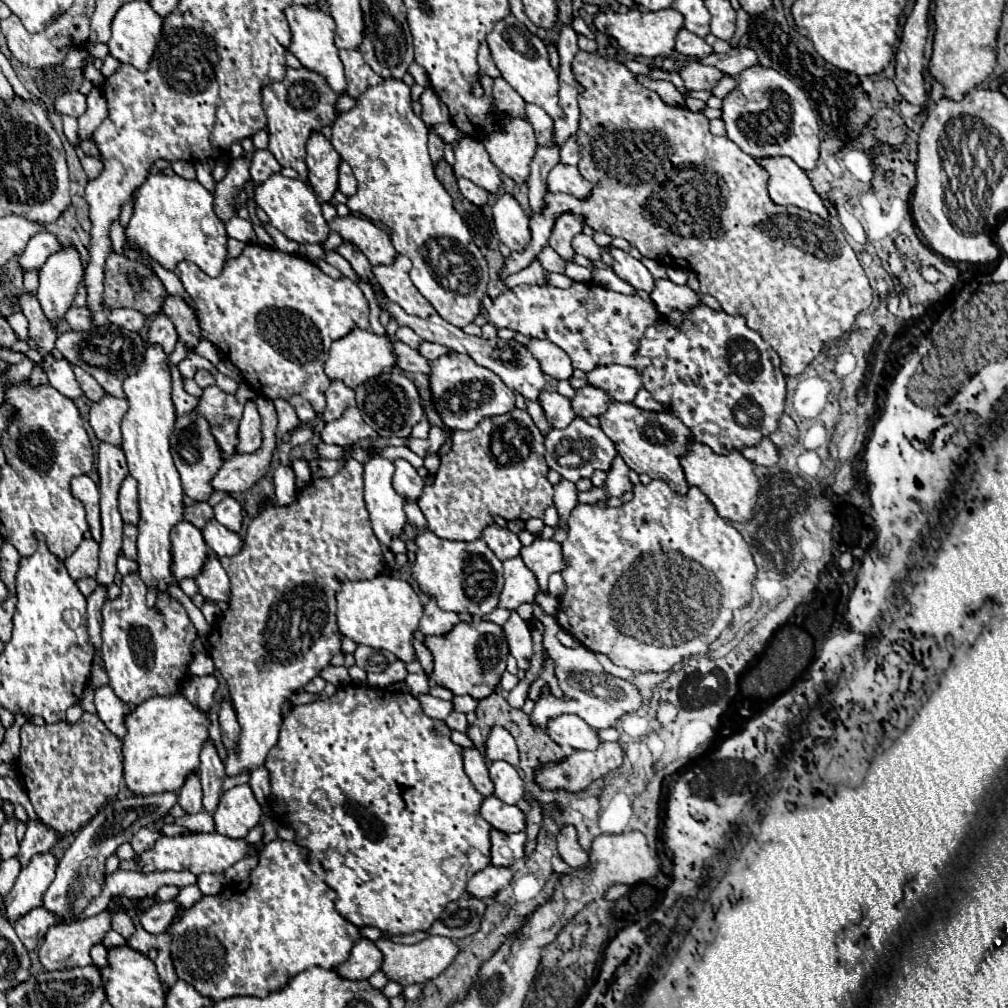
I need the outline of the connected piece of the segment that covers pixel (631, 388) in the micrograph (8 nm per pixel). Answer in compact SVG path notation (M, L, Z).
M625 365L597 367L591 373L587 373L587 381L599 389L609 391L613 401L625 401L625 403L631 403L637 391L643 389L641 373Z

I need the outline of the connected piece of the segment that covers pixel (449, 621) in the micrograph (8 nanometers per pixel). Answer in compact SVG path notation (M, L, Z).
M429 599L429 603L425 605L425 613L421 617L419 631L425 637L441 637L441 635L449 633L449 629L453 629L453 625L457 625L457 623L459 623L457 613L447 613L437 607L437 601Z

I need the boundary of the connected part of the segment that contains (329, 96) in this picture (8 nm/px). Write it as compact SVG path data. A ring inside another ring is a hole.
M287 69L287 77L281 83L271 83L263 87L263 111L267 115L269 131L269 151L275 155L281 167L291 167L307 181L305 165L305 143L313 131L321 131L325 125L335 121L335 101L337 93L329 89L325 79L317 73L303 69Z

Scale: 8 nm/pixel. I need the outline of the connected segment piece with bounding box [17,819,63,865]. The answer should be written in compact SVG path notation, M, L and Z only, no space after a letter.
M27 819L27 833L25 833L25 839L21 841L21 849L17 853L21 865L27 865L33 855L53 849L61 839L63 837L55 829L49 829L47 825L43 825L43 821Z

